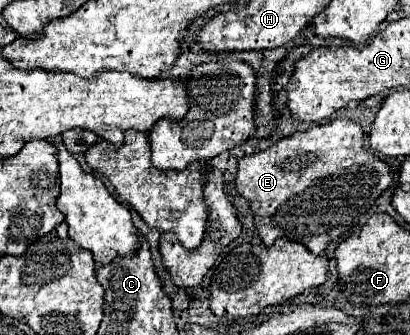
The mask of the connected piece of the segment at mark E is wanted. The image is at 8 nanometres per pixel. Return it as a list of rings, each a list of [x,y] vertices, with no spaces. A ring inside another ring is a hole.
[[[333,118],[329,124],[319,124],[305,132],[281,138],[267,150],[259,150],[239,160],[235,186],[237,192],[249,202],[255,228],[265,246],[273,244],[277,238],[289,238],[301,242],[315,256],[319,256],[329,242],[347,238],[369,212],[375,212],[375,200],[393,184],[393,170],[365,146],[363,138],[363,130],[355,122],[347,118]]]

